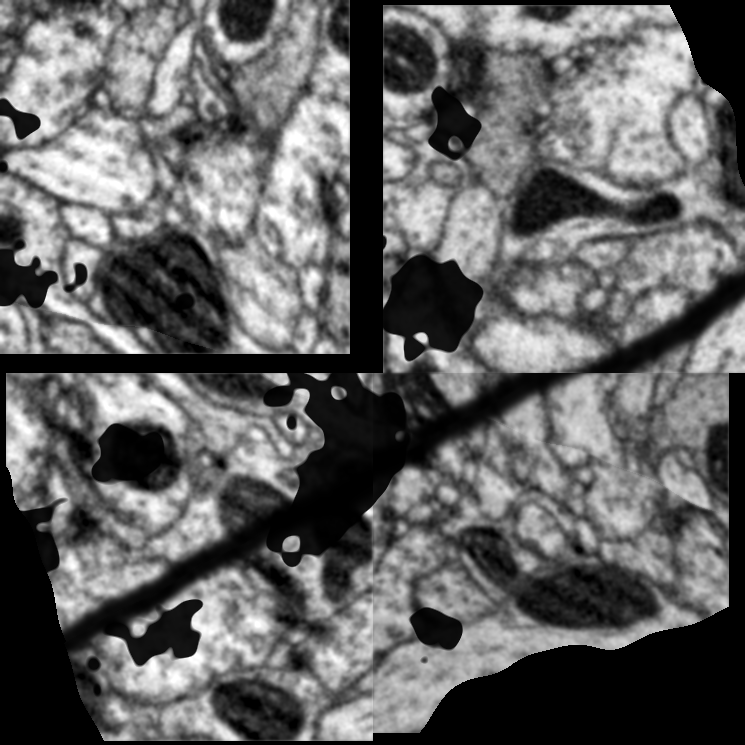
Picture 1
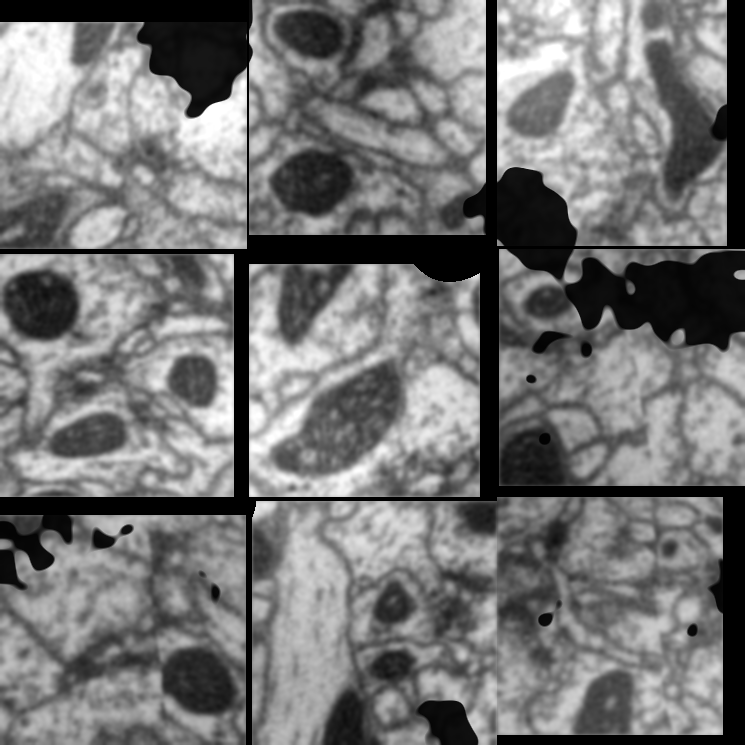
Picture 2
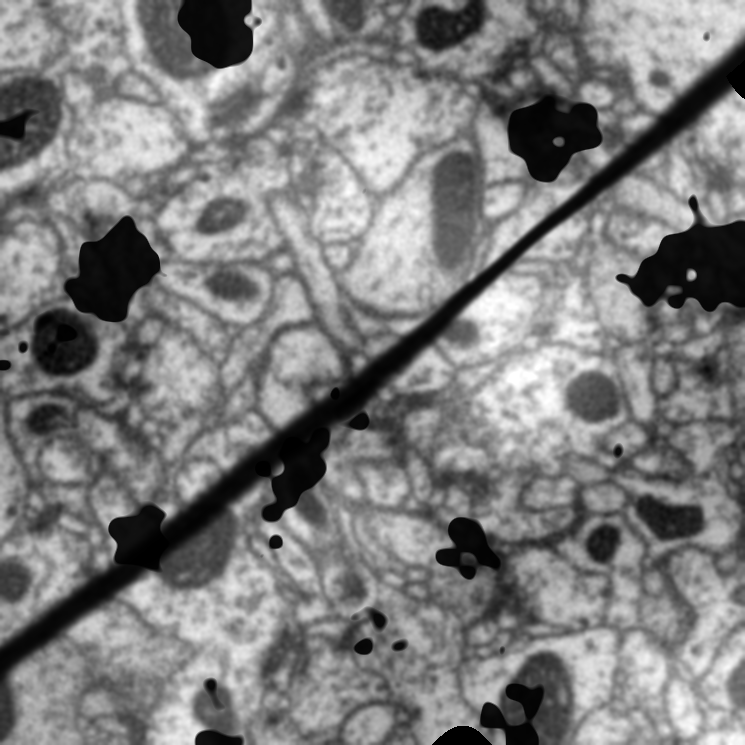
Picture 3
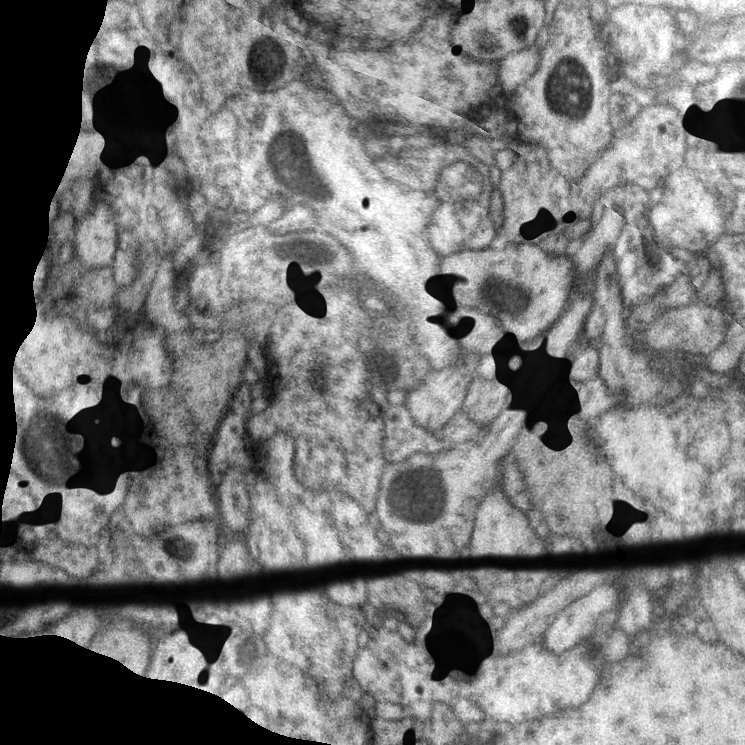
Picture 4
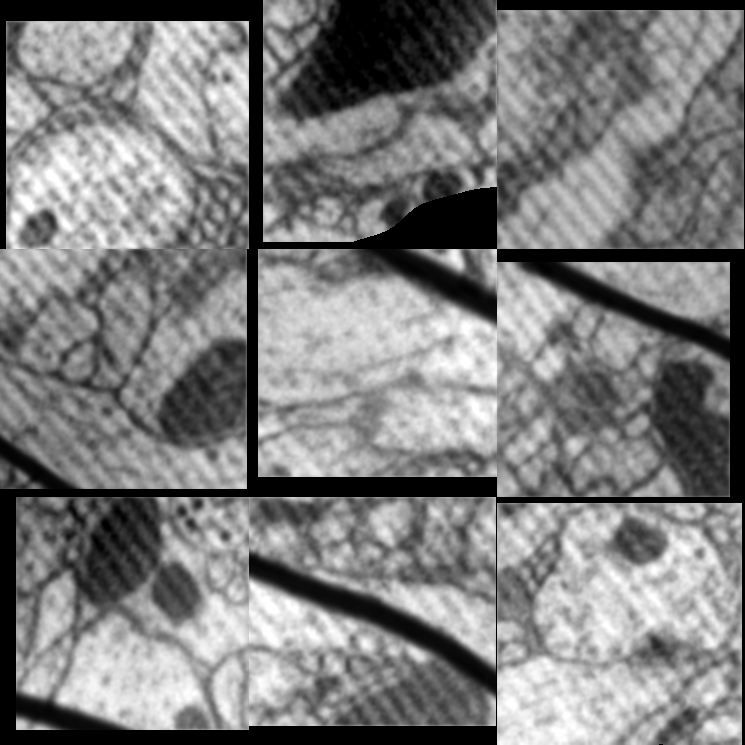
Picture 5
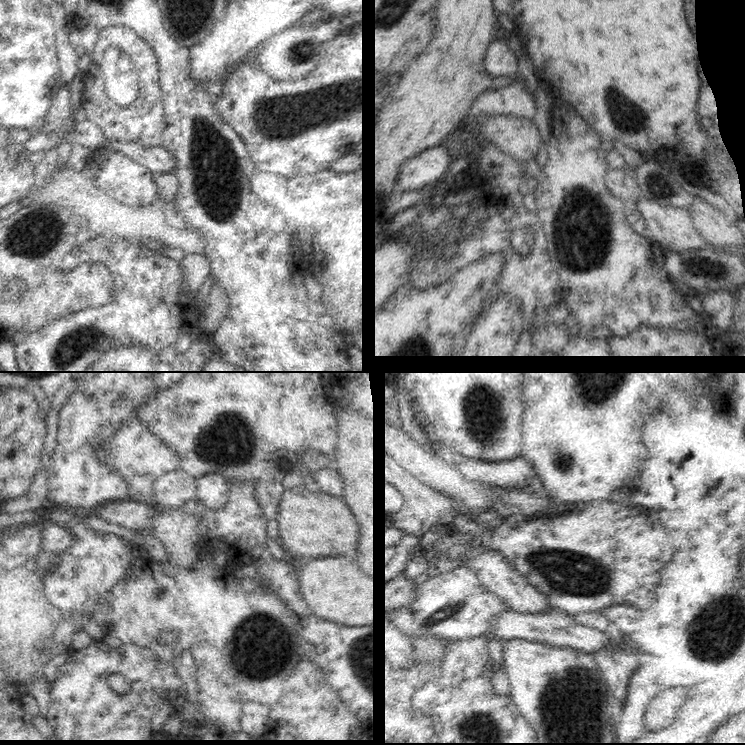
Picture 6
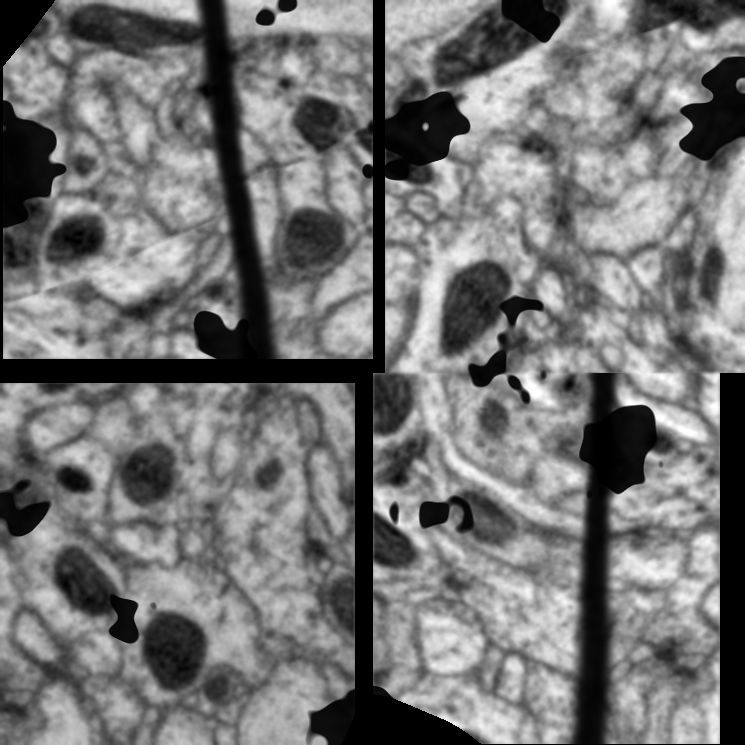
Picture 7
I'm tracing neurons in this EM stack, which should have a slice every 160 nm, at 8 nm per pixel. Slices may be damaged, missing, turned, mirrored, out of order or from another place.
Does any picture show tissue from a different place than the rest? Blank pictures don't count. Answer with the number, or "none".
5

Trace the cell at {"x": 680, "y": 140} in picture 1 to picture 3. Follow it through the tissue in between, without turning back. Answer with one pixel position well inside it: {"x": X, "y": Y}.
{"x": 371, "y": 725}

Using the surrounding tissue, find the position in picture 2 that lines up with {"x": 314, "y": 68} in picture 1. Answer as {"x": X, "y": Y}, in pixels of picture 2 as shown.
{"x": 115, "y": 738}

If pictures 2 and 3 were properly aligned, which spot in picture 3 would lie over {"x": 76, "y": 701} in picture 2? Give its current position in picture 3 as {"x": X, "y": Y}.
{"x": 478, "y": 395}

